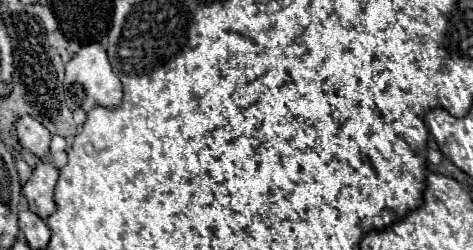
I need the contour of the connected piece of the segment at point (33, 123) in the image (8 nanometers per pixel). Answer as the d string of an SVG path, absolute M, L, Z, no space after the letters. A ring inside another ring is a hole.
M22 117L16 125L18 143L22 149L34 153L38 159L44 159L50 155L50 133L32 117Z

